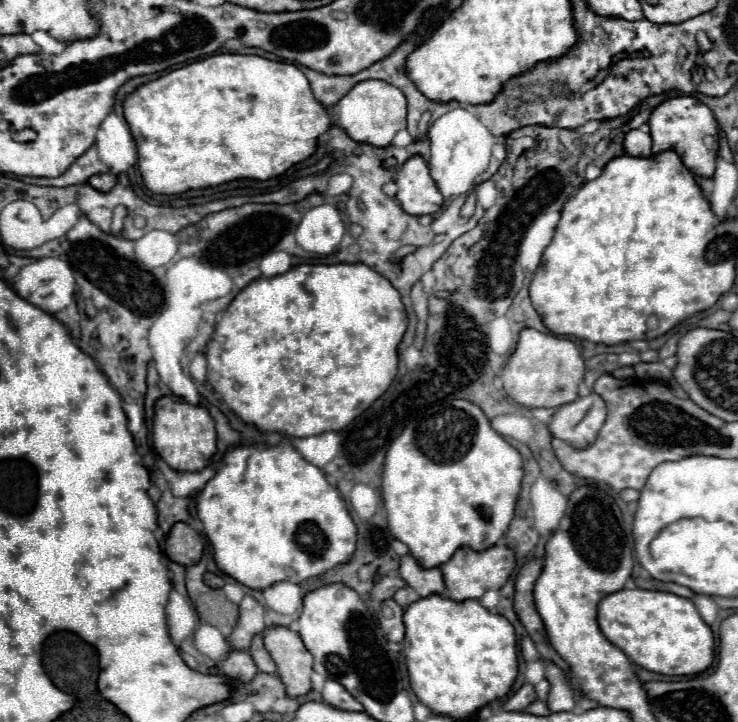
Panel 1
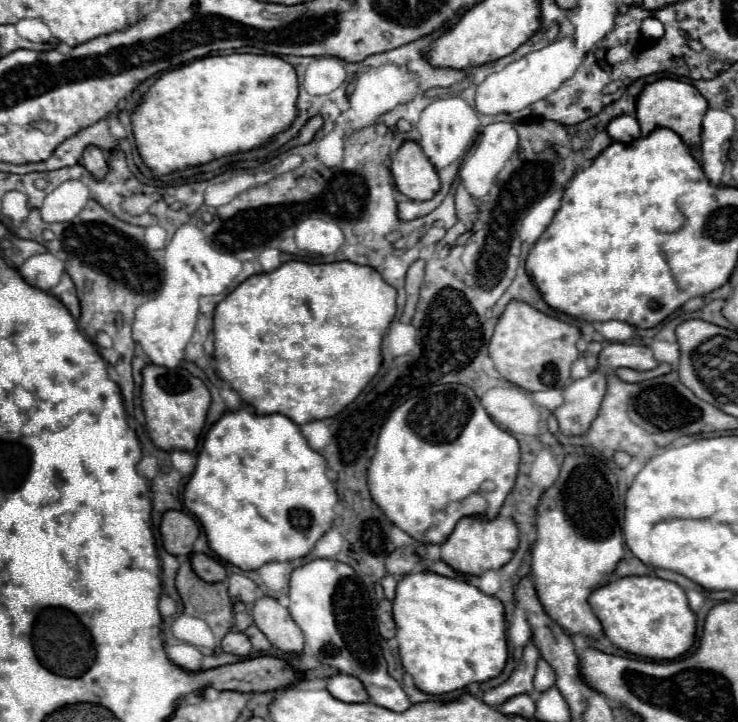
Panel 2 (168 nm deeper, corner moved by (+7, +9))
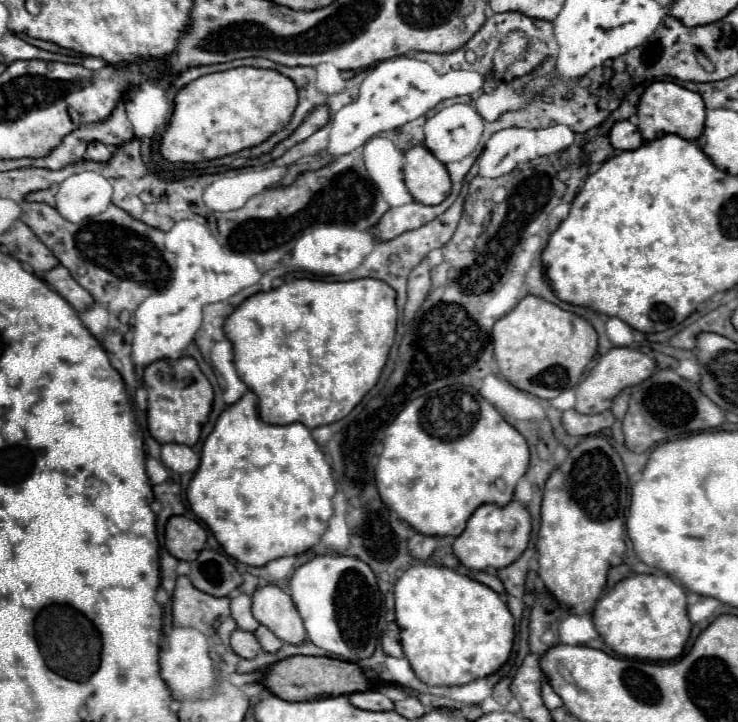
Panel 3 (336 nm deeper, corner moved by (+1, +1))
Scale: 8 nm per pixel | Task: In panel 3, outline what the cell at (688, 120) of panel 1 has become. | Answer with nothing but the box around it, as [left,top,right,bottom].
[637,81,705,141]

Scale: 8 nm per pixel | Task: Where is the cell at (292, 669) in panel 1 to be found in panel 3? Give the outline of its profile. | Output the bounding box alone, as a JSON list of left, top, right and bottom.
[253,585,305,643]

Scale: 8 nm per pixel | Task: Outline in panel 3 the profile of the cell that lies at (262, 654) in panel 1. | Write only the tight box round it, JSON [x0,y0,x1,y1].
[255,625,283,653]

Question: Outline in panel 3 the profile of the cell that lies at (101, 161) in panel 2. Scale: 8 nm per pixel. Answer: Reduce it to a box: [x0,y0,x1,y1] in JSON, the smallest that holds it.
[85,143,115,163]

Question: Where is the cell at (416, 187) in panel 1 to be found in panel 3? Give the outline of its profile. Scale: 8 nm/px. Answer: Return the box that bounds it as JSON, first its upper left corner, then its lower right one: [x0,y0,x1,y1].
[403,145,451,205]

